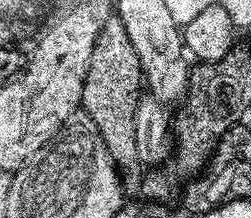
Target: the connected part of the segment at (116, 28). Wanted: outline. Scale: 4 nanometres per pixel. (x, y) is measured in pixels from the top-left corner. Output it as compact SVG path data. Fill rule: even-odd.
M111 18L99 30L99 38L95 38L95 48L91 50L91 60L87 62L81 108L89 115L91 122L95 122L107 146L107 154L117 167L122 185L131 190L138 187L143 173L139 150L135 146L135 110L142 95L143 77L139 56L131 46L131 38L127 38L127 30L123 30L123 22Z

